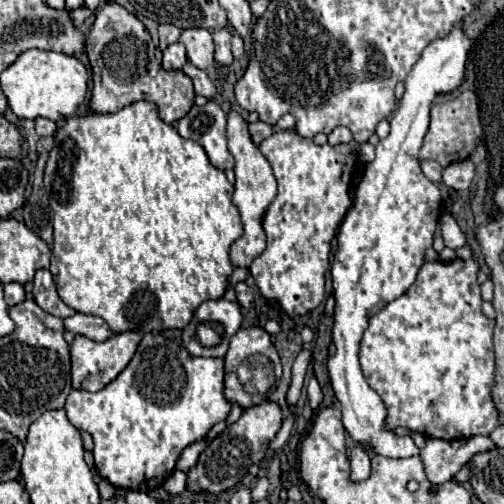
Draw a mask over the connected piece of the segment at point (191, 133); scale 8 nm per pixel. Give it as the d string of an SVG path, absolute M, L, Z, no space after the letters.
M214 100L192 110L176 124L182 138L196 140L220 170L234 168L234 156L226 148L226 112Z

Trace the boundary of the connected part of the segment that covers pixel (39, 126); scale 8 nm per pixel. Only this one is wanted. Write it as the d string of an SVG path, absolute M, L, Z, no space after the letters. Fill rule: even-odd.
M36 118L36 134L38 136L54 136L56 124L48 118Z

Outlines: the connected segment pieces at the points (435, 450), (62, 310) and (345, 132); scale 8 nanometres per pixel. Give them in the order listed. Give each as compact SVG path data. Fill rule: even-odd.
M474 436L466 440L460 448L454 448L450 442L444 442L438 438L428 438L426 446L420 450L420 458L424 462L428 480L442 484L452 480L456 472L462 468L462 464L466 464L474 454L480 454L492 448L496 448L494 442L484 436Z
M38 270L36 278L34 278L34 300L36 304L52 314L52 316L60 316L60 318L68 318L72 314L76 314L76 310L72 310L70 306L66 306L60 296L56 294L56 286L52 280L52 274L48 270Z
M338 126L328 134L328 144L336 146L336 144L342 144L342 142L352 142L352 132L346 126Z

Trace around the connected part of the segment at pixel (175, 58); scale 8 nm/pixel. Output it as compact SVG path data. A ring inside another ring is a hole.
M180 42L170 44L164 50L164 60L162 60L164 70L182 70L184 64L186 64L186 48L184 48L184 44L180 44Z

